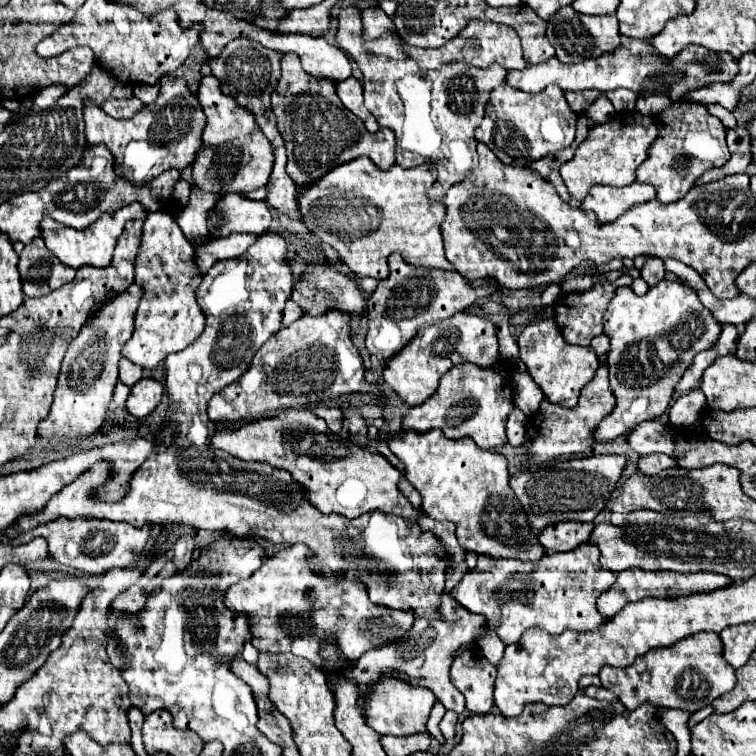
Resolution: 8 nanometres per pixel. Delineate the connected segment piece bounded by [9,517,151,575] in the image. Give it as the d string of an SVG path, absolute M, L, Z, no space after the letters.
M57 517L55 521L49 521L47 525L39 525L19 537L15 537L13 541L9 541L11 545L19 545L19 543L27 543L33 537L45 537L49 543L49 553L55 561L81 569L85 573L105 573L111 567L133 567L137 565L137 561L141 559L141 555L145 553L149 535L151 535L151 527L143 525L141 529L127 525L123 521L109 521L109 519L67 519L67 517Z

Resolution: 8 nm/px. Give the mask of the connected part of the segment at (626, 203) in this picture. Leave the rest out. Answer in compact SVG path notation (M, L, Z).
M631 183L627 187L609 187L595 185L591 193L583 199L581 211L593 211L599 221L609 223L621 217L627 209L637 203L645 203L655 199L655 189L647 183Z

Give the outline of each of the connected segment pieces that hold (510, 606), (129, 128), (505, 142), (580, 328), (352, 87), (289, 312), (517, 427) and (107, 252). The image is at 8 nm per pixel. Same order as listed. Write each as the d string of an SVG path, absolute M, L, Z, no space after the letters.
M581 545L573 555L571 551L563 553L563 565L561 553L557 553L545 555L539 561L525 561L515 571L501 567L497 569L495 561L487 561L486 555L480 555L475 569L469 571L451 593L471 613L485 615L487 627L495 629L507 645L519 641L521 633L531 627L545 629L551 635L559 635L565 629L575 629L581 633L595 631L601 629L609 619L599 613L597 599L615 583L615 575L605 575L605 569L595 567L597 563L591 563L589 557L595 553L593 549L597 547Z
M183 79L159 81L161 91L155 107L143 107L133 119L113 119L101 107L87 101L85 113L85 135L89 145L103 143L115 157L115 173L133 185L147 185L153 177L167 169L185 169L195 159L203 131L203 109L197 97L187 89Z
M507 83L499 85L487 103L485 117L475 129L475 139L487 145L505 165L529 165L547 153L565 149L575 139L577 113L565 101L565 93L557 85L549 85L539 93L523 93Z
M619 279L611 283L599 283L595 289L589 289L587 293L579 293L575 297L561 295L559 301L555 301L555 323L559 325L565 341L585 347L595 335L601 335L601 317L617 287Z
M349 77L345 81L337 83L337 95L343 101L343 105L347 109L351 109L357 117L361 117L365 121L365 127L369 131L377 131L379 125L375 123L375 117L367 111L365 103L363 103L363 87L355 77Z
M289 299L287 301L287 305L285 305L285 309L283 309L283 317L281 317L281 323L287 327L287 325L291 325L295 319L299 319L303 315L303 311Z
M515 405L513 411L507 417L507 437L509 443L523 443L523 431L525 431L525 413Z
M131 203L123 209L117 209L115 213L103 213L99 217L99 221L91 223L87 229L71 229L71 227L59 227L55 221L51 219L45 219L43 221L43 239L45 239L45 245L59 257L59 261L63 261L65 265L69 267L83 267L83 265L91 265L91 267L107 267L111 263L111 255L113 255L113 247L117 243L117 237L119 233L123 231L125 223L129 219L147 219L147 211L141 203Z

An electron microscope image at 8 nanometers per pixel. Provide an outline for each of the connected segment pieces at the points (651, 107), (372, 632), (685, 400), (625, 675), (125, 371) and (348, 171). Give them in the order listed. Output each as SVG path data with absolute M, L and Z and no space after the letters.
M647 93L637 99L637 111L643 115L657 115L661 109L665 111L669 105L671 105L671 99L667 99L667 95Z
M301 545L275 553L251 575L249 581L231 585L225 595L225 605L251 617L251 643L259 651L293 653L317 667L323 667L323 643L335 641L339 653L345 659L355 661L363 653L401 638L415 621L413 611L397 611L371 603L365 583L357 577L351 579L343 573L327 577L301 565Z
M699 389L681 395L679 399L675 399L675 403L669 409L669 425L675 423L685 423L685 427L693 425L699 419L703 407L705 407L705 397Z
M695 633L685 637L669 647L651 649L635 665L627 669L611 669L603 667L599 679L605 689L613 691L617 699L625 705L625 709L635 709L641 703L651 703L657 707L671 707L683 711L697 711L707 705L715 697L721 697L735 685L735 671L731 665L725 665L721 657L721 639L715 633Z
M123 357L121 363L119 363L119 381L125 383L127 387L133 387L141 377L143 377L143 369L131 365L131 363Z
M357 157L355 161L347 161L337 165L321 179L313 181L311 185L299 189L299 213L307 229L317 235L323 243L331 245L341 261L351 269L353 275L369 275L373 279L385 279L389 275L387 257L395 251L401 253L405 263L413 267L441 267L454 270L453 263L445 259L443 235L441 235L441 221L445 217L445 205L441 201L431 201L427 197L427 190L435 183L435 176L431 165L421 165L415 169L405 169L401 165L393 165L387 171L375 169L369 157Z

